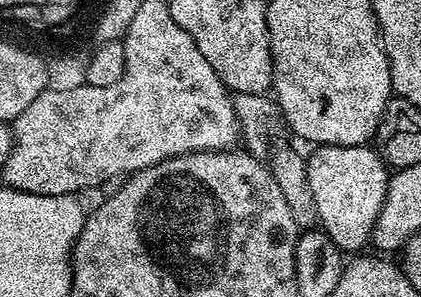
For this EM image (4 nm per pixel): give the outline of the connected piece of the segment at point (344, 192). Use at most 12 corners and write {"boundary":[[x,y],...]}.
{"boundary":[[370,144],[305,161],[318,224],[344,254],[368,248],[389,192]]}

